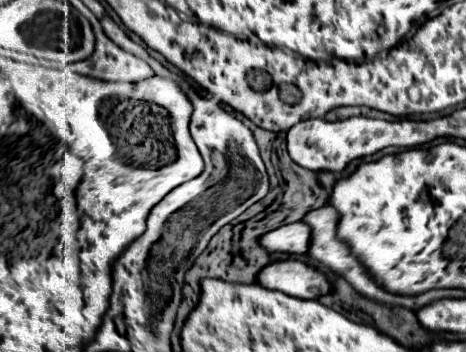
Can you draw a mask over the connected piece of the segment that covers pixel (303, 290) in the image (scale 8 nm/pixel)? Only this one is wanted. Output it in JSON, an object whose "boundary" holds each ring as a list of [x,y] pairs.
{"boundary":[[[280,260],[264,266],[258,272],[256,282],[262,288],[280,290],[302,300],[316,300],[332,290],[332,284],[324,274],[298,260]]]}

